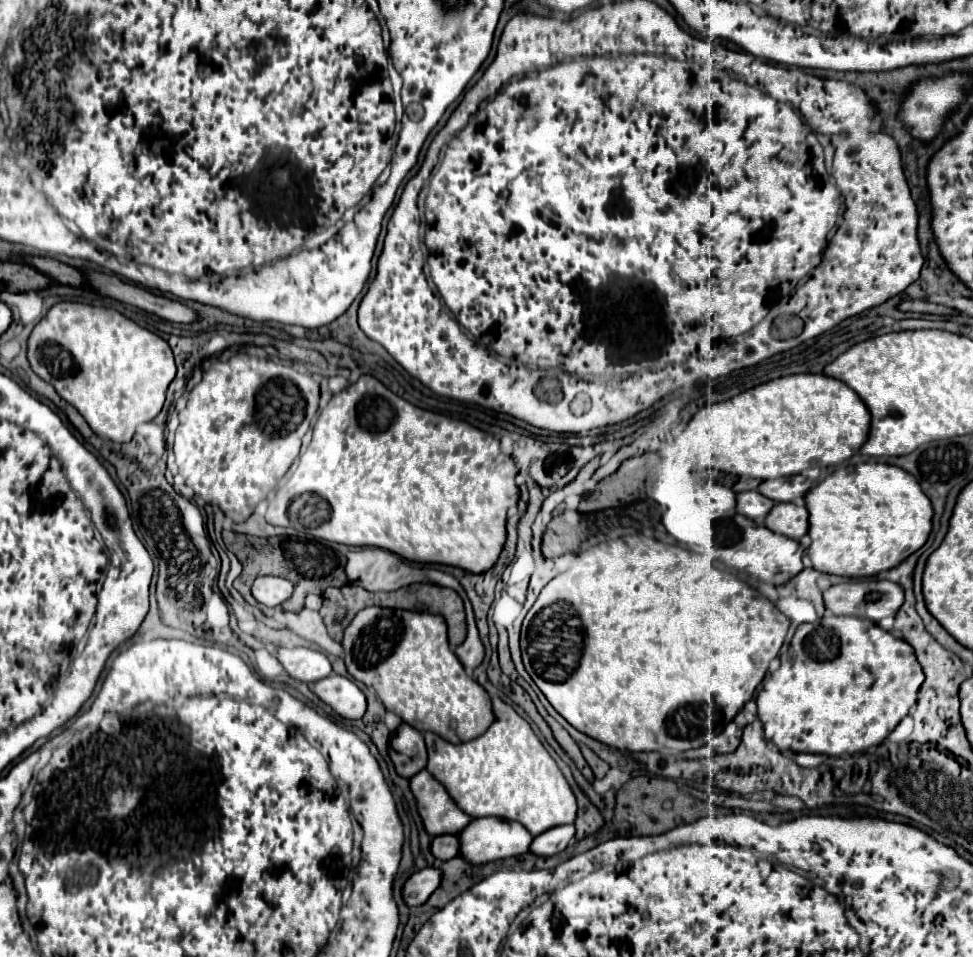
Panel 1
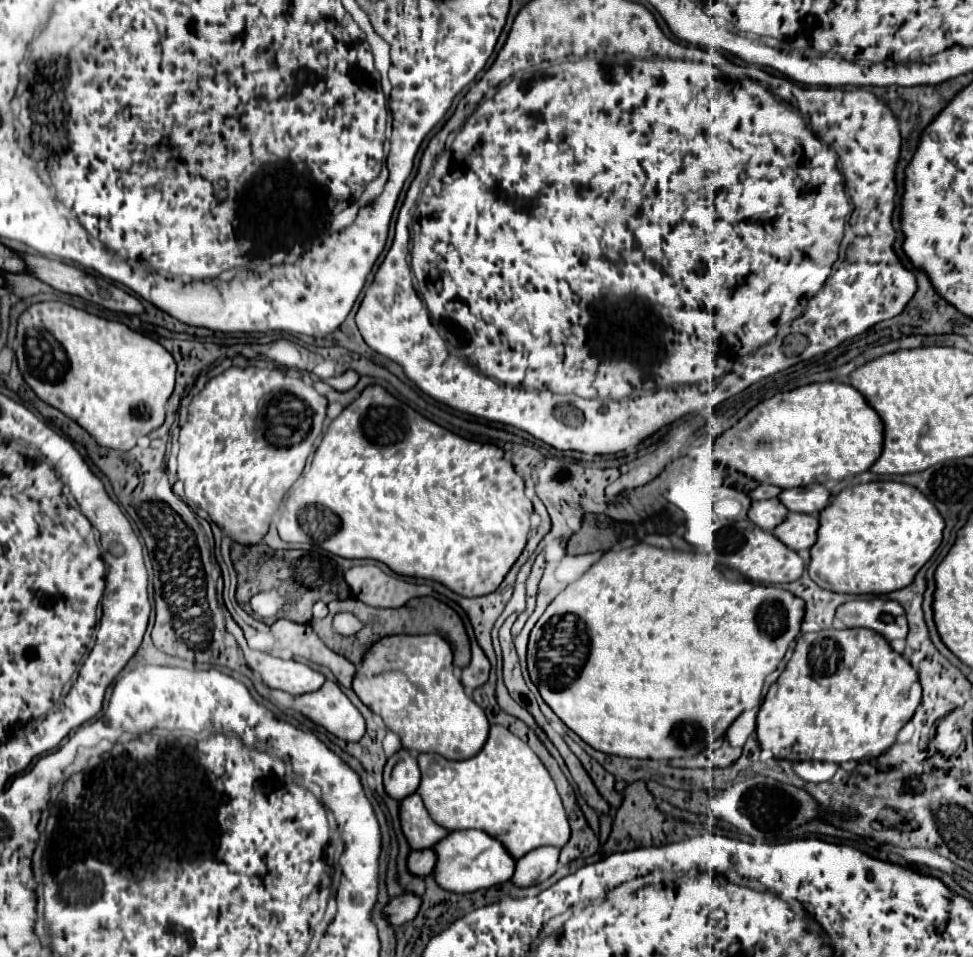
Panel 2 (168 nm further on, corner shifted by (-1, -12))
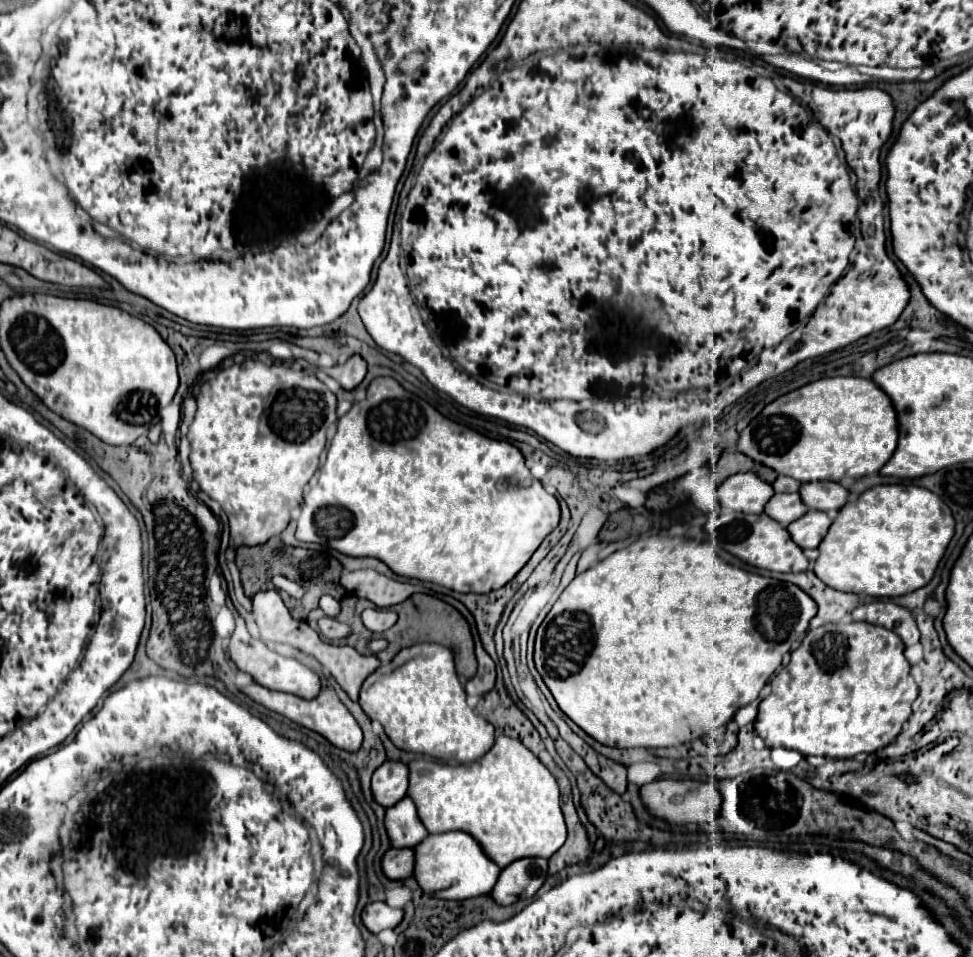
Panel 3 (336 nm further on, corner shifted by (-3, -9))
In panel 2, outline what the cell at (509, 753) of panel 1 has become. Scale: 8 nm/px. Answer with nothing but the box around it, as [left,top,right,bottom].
[417,724,571,858]

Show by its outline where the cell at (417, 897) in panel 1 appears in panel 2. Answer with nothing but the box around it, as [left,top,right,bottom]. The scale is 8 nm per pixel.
[385,892,421,926]

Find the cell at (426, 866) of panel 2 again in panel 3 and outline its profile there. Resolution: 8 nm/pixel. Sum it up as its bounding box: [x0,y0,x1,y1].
[381,849,413,879]

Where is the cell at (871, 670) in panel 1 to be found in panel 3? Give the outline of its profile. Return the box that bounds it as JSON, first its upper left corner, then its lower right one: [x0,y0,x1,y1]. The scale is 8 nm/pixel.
[755,623,917,759]

